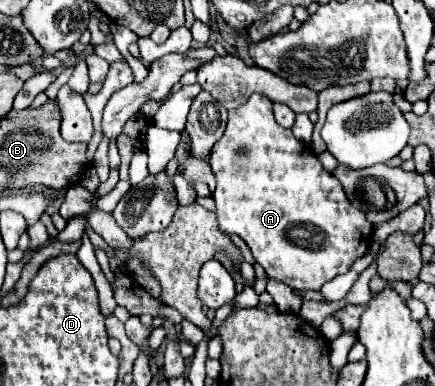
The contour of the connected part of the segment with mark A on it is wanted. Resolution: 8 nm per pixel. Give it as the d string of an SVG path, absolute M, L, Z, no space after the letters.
M252 94L246 104L242 104L240 108L234 108L234 110L228 112L228 126L226 126L226 130L224 130L224 136L214 144L214 148L212 148L212 152L210 152L210 166L212 166L214 178L216 178L216 190L214 190L212 198L214 198L214 202L216 202L216 216L218 216L218 228L220 228L220 232L240 236L240 238L248 244L248 248L250 248L252 256L256 258L256 262L266 270L268 278L274 278L274 280L278 280L278 282L284 282L284 284L288 284L288 286L294 288L294 290L318 290L324 282L332 280L332 278L338 276L338 274L348 272L348 268L354 264L354 260L358 260L360 256L364 256L364 254L368 252L374 230L370 228L370 224L368 224L368 220L366 220L366 216L364 216L364 212L362 212L362 210L356 210L356 208L348 202L348 198L346 198L346 194L344 194L344 190L342 190L342 184L340 184L332 174L328 174L328 172L322 168L322 164L320 164L320 160L316 158L316 154L314 154L310 148L306 148L306 144L300 142L300 140L292 134L292 130L282 128L282 126L274 120L272 102L270 102L266 96Z

